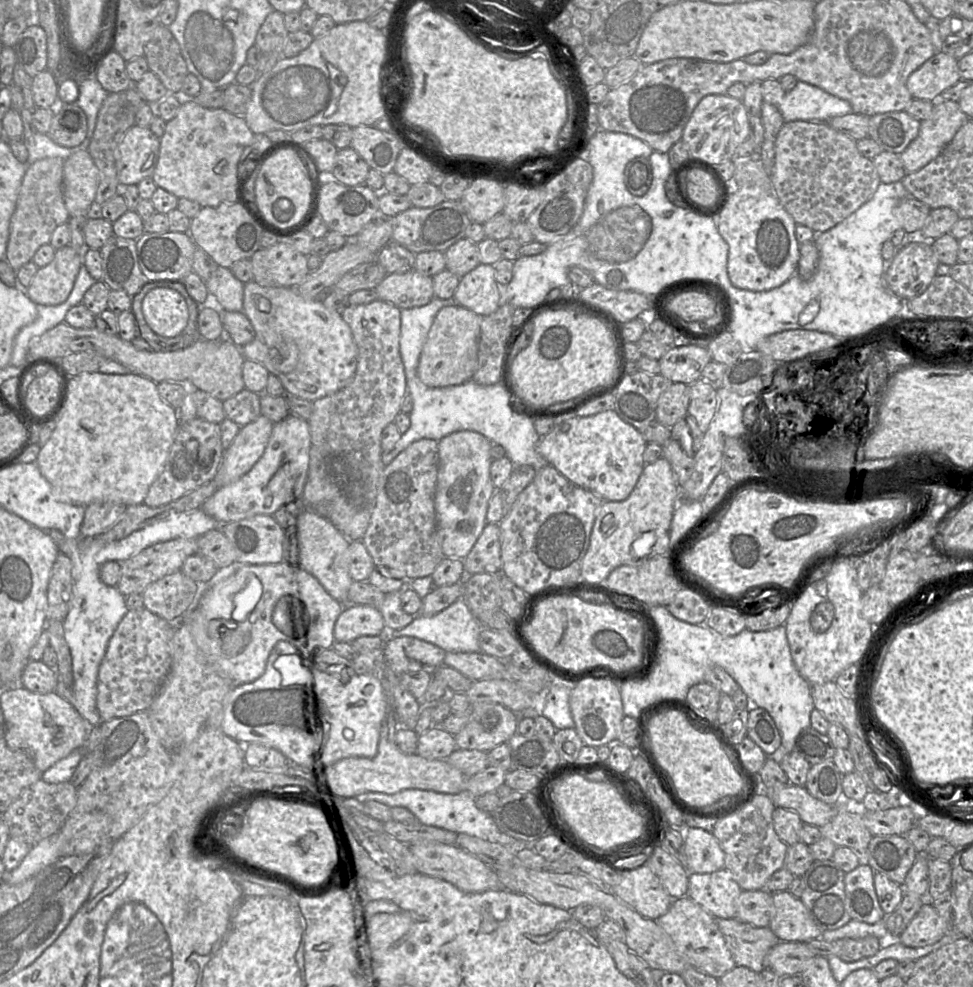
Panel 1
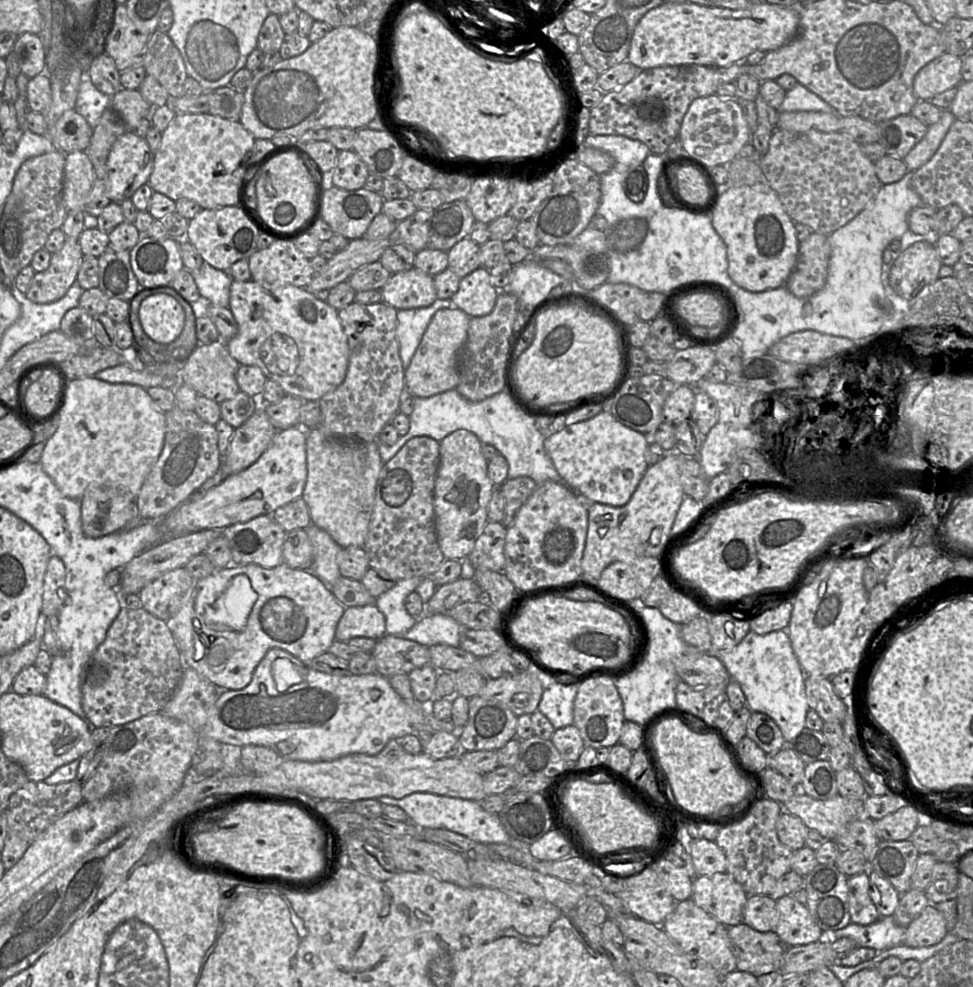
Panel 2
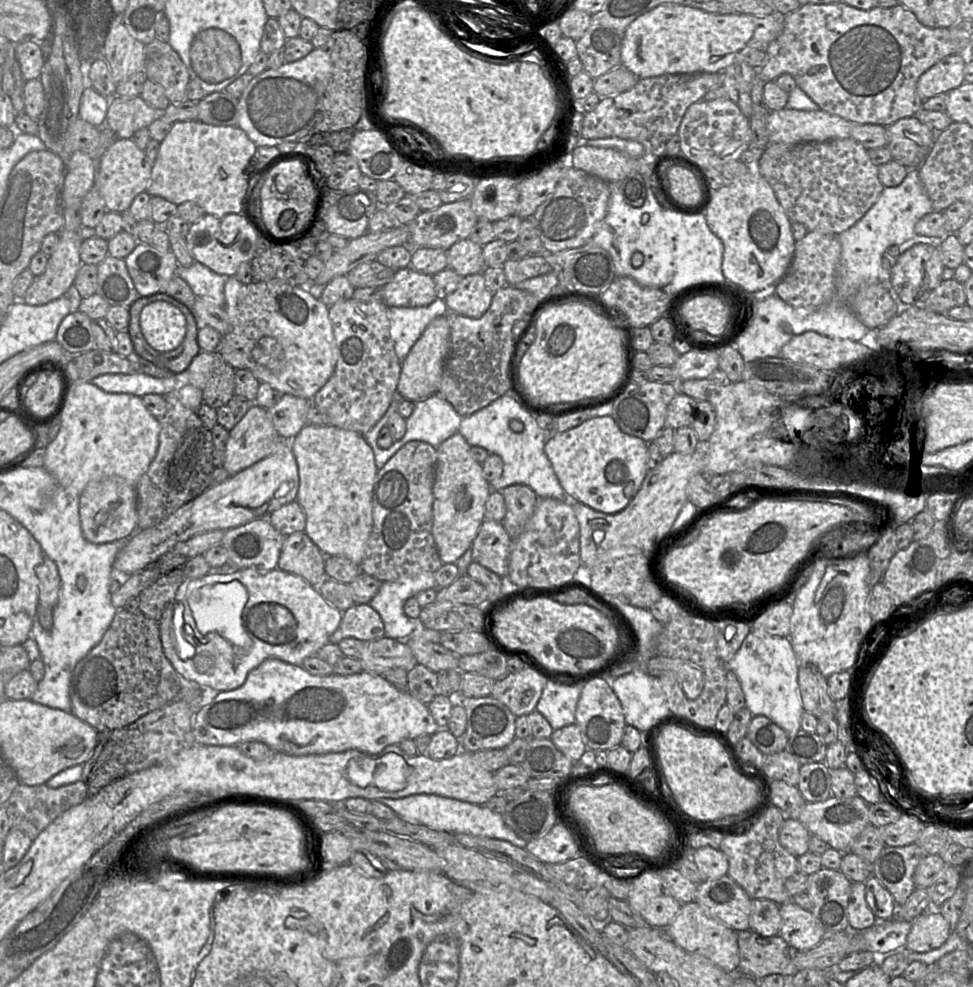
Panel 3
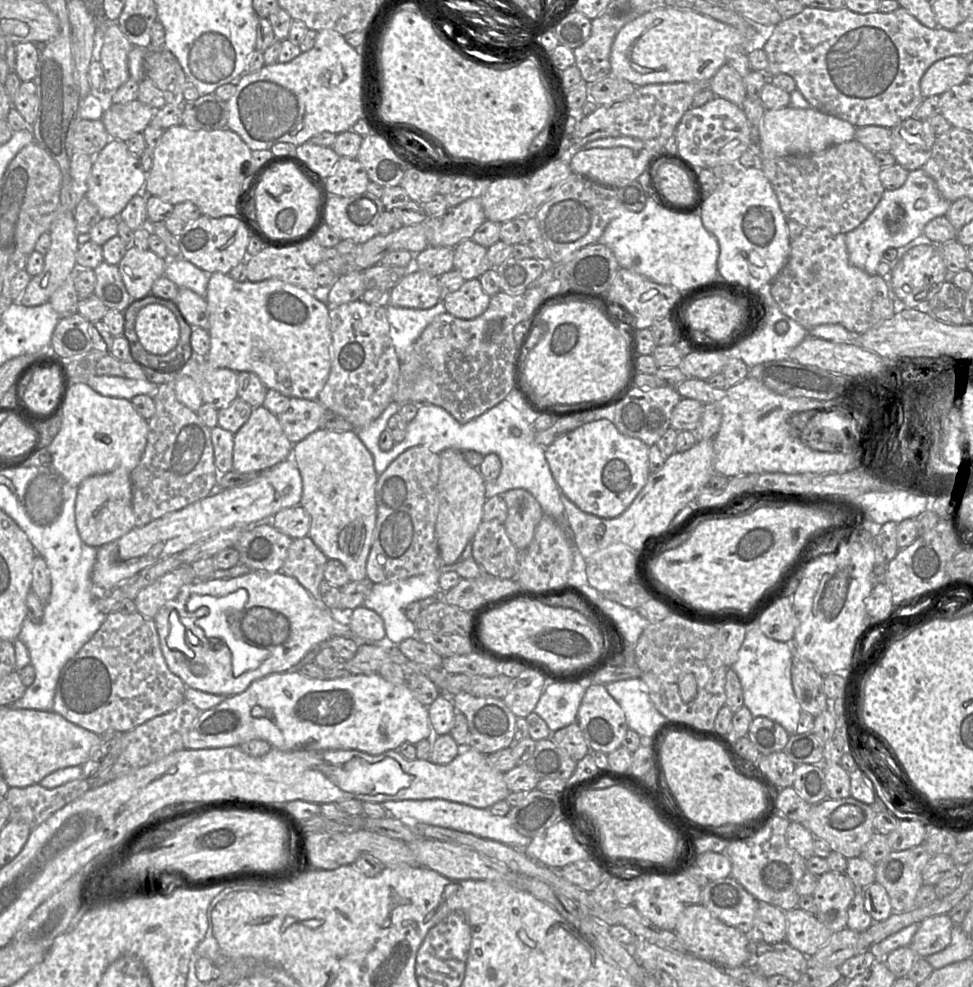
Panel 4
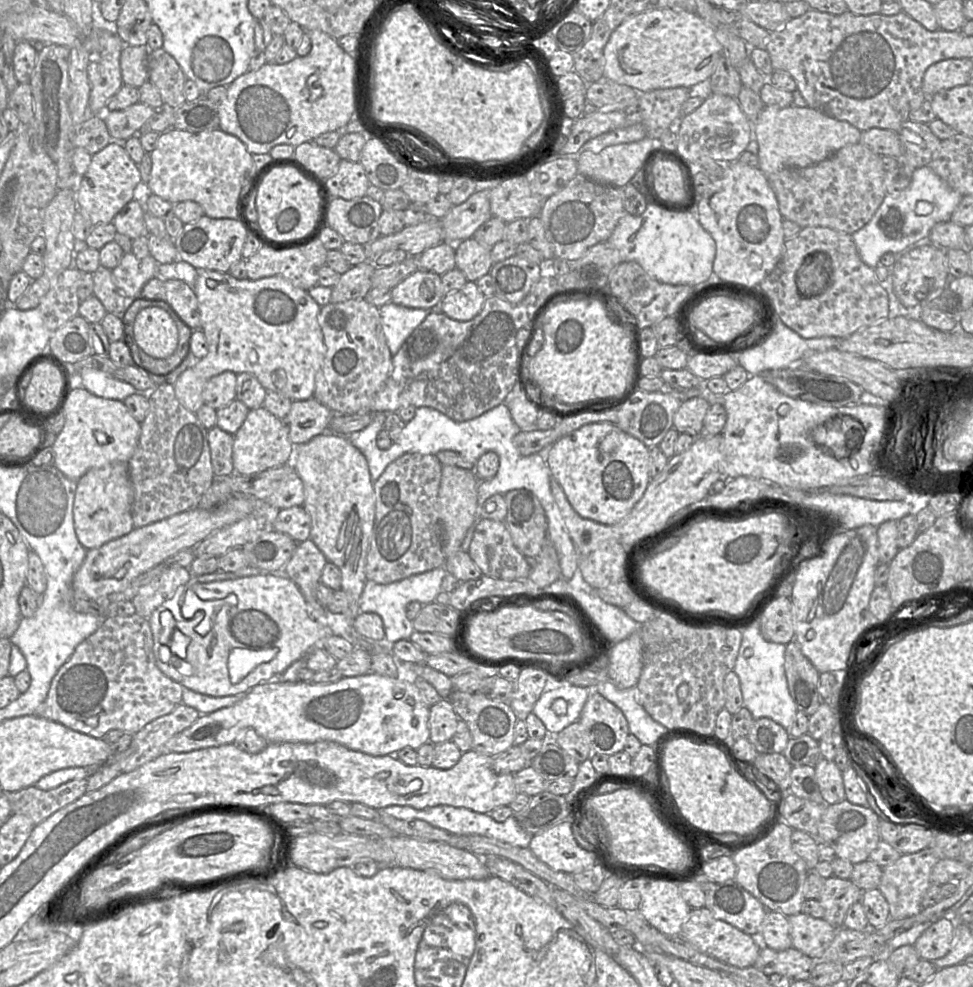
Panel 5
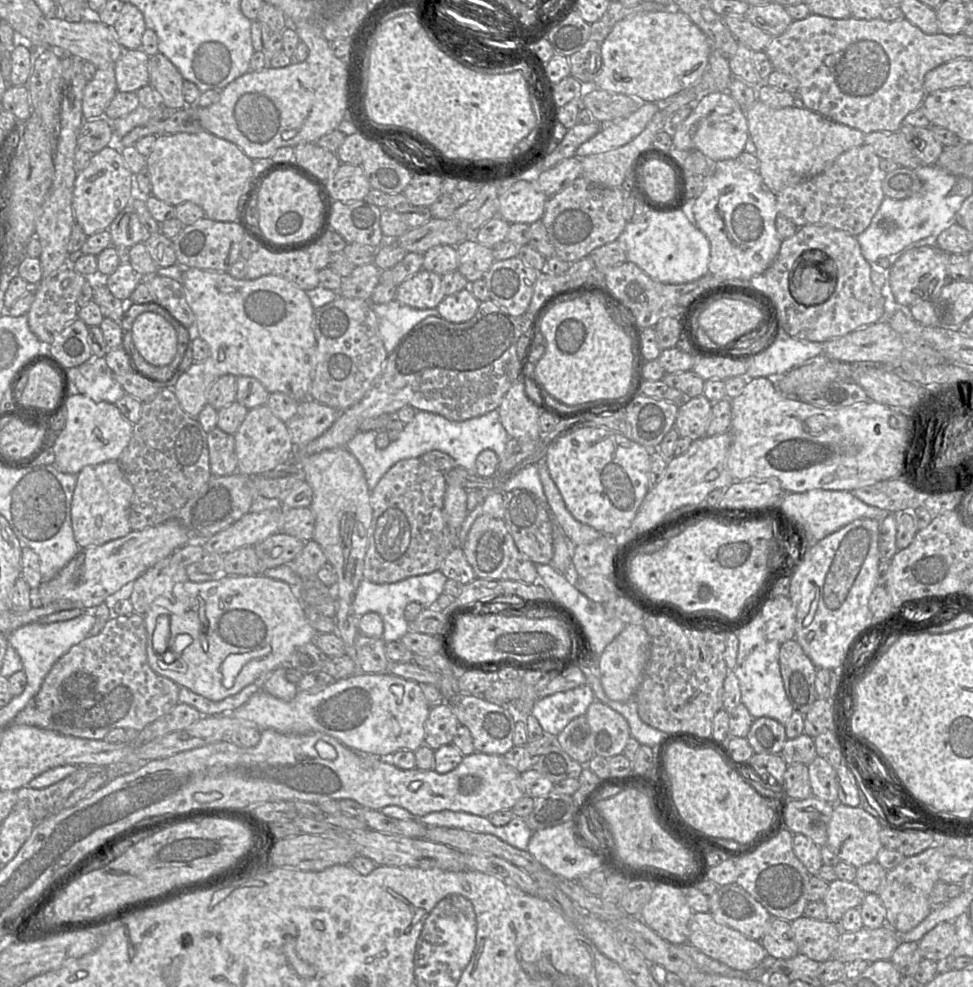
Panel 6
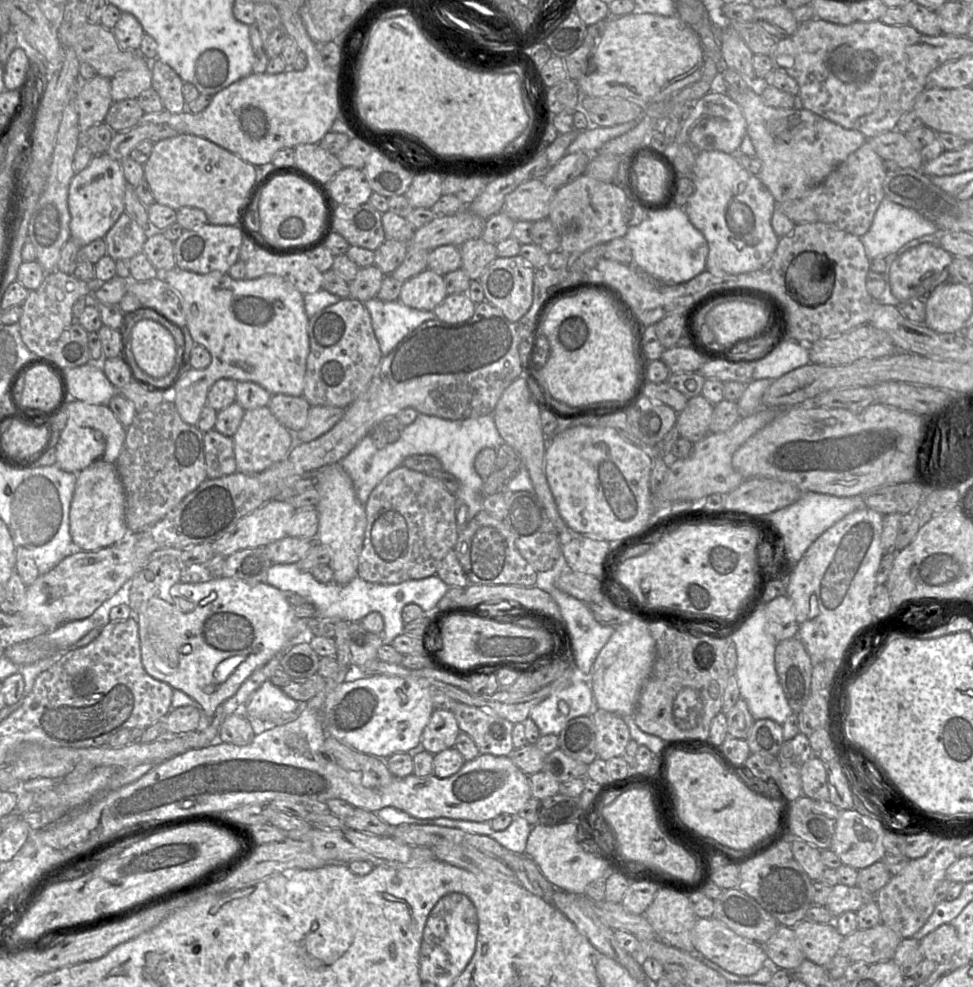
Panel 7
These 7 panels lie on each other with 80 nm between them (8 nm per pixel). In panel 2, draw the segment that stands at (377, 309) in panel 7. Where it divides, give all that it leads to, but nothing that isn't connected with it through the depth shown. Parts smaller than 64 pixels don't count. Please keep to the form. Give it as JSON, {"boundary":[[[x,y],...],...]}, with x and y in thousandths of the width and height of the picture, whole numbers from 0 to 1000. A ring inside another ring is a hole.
{"boundary":[[[448,303],[440,311],[408,315],[408,334],[411,363],[417,374],[433,347],[433,343],[446,318],[457,312],[467,311],[464,303]]]}

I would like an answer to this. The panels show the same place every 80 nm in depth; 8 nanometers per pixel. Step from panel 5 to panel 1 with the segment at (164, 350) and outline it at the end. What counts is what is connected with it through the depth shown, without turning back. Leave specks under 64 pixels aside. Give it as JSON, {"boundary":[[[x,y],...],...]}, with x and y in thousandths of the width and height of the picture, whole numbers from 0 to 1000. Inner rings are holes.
{"boundary":[[[162,291],[150,298],[146,317],[151,329],[161,339],[179,342],[193,328],[193,310],[188,300],[179,293]]]}

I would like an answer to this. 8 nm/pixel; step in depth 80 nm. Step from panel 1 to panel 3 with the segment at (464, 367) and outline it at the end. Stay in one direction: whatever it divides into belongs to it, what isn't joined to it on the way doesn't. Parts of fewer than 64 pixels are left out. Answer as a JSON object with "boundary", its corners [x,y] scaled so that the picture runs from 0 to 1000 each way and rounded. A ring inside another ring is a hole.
{"boundary":[[[459,319],[447,322],[413,366],[408,396],[417,405],[430,408],[451,398],[456,369],[462,356],[462,329]]]}

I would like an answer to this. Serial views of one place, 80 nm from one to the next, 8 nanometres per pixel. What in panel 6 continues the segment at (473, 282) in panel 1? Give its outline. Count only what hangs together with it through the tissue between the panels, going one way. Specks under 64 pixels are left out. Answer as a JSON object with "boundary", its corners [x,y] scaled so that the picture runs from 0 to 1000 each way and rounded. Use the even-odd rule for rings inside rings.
{"boundary":[[[483,292],[459,299],[450,308],[451,321],[465,326],[476,327],[482,325],[492,311],[493,305],[486,299]]]}

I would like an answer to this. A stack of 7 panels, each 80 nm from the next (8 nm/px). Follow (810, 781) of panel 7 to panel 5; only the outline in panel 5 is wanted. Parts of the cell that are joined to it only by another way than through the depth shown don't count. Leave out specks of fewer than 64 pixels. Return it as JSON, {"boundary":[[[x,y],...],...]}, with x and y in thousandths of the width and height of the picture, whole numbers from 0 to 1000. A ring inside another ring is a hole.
{"boundary":[[[845,769],[838,777],[846,814],[856,816],[869,810],[865,781],[857,771]]]}

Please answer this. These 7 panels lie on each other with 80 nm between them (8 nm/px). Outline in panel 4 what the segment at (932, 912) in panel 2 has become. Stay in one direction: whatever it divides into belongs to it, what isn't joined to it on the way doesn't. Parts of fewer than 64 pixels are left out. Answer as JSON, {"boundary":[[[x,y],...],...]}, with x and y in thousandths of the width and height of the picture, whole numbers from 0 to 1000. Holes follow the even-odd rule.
{"boundary":[[[974,926],[954,929],[945,936],[934,958],[945,971],[964,966],[977,955],[979,939]]]}

